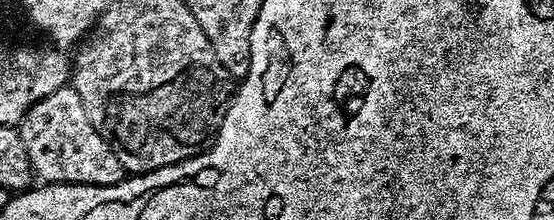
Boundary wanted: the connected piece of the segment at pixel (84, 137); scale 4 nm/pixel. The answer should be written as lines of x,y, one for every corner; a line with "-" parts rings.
72,87
51,91
51,95
33,104
20,121
19,132
27,149
27,159
31,159
33,172
42,182
117,185
127,176
115,151
91,127
91,119
87,119
87,111
83,111
83,103
79,103
79,95

